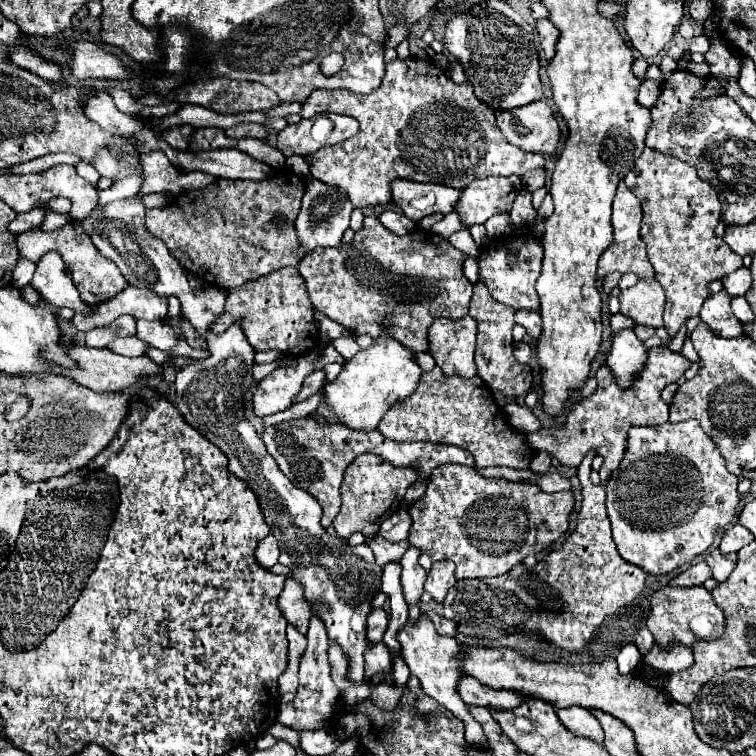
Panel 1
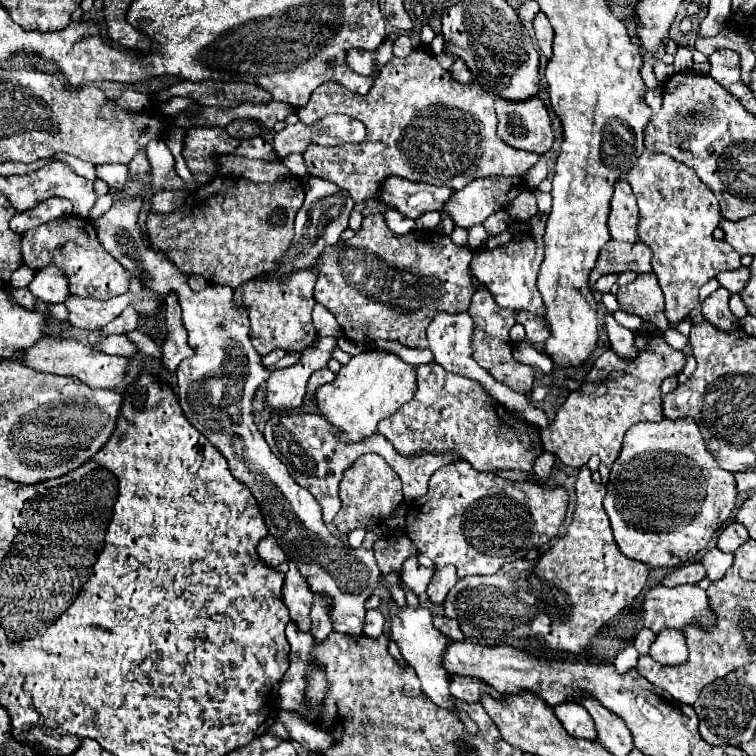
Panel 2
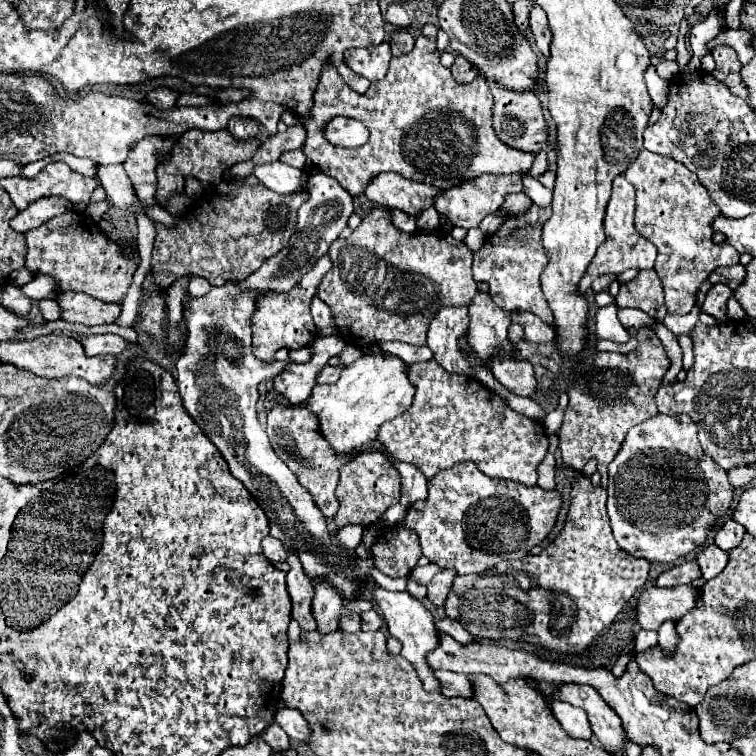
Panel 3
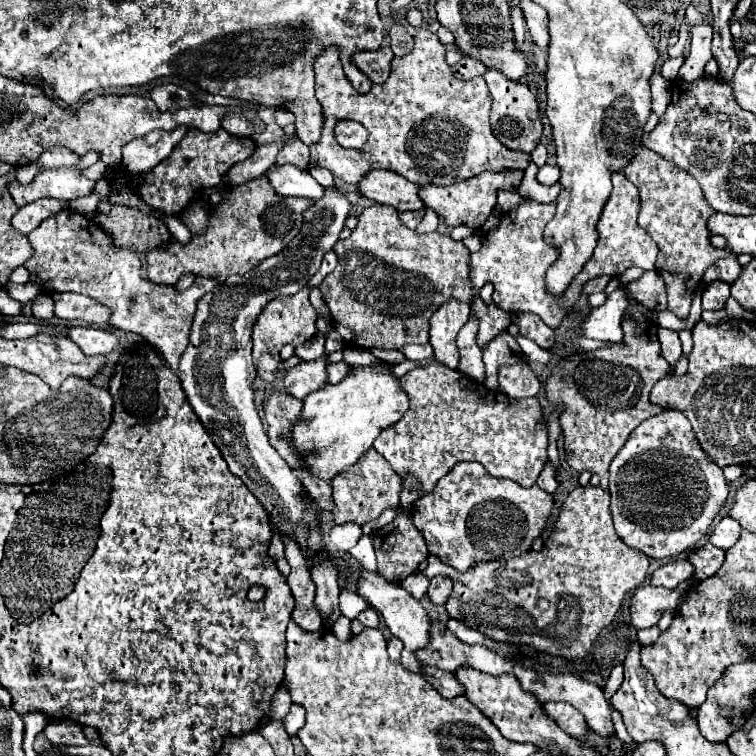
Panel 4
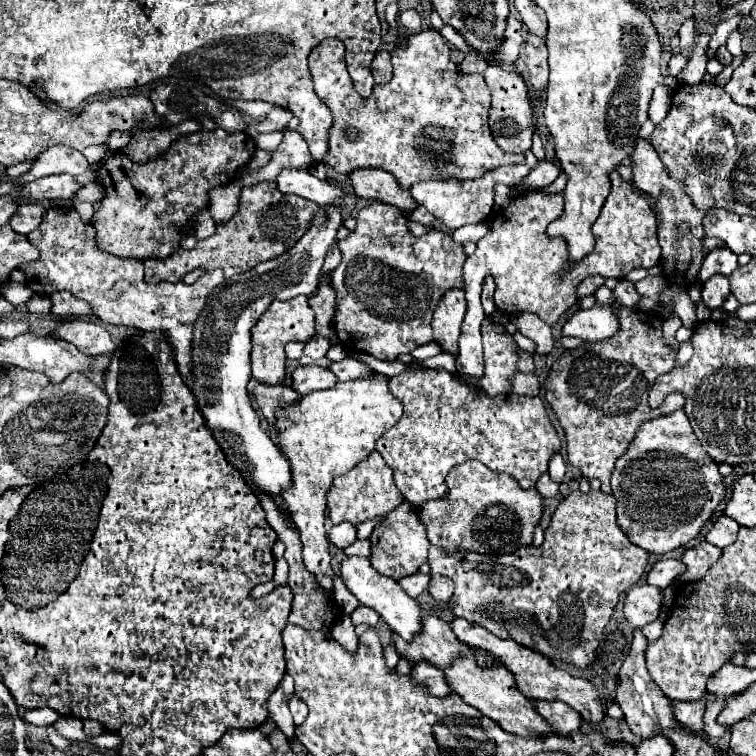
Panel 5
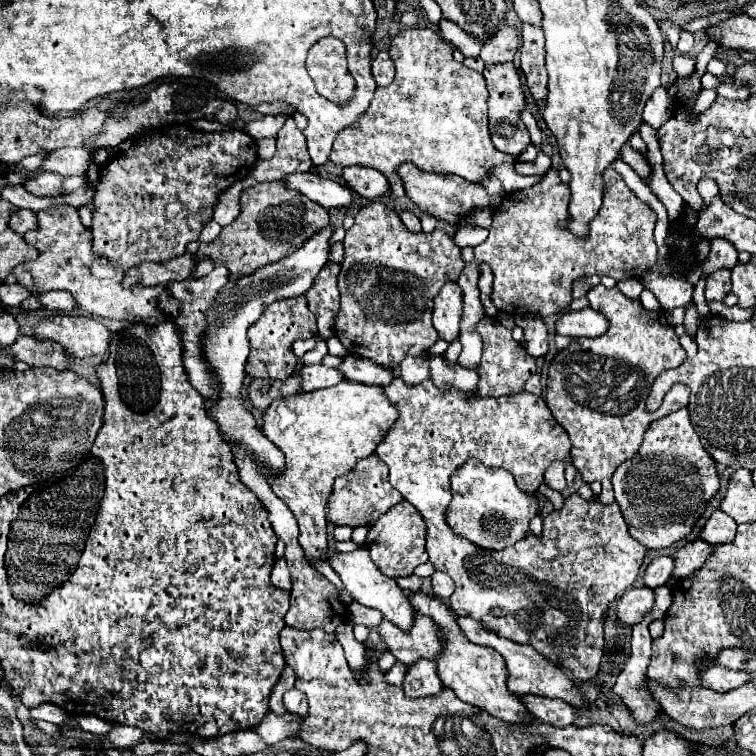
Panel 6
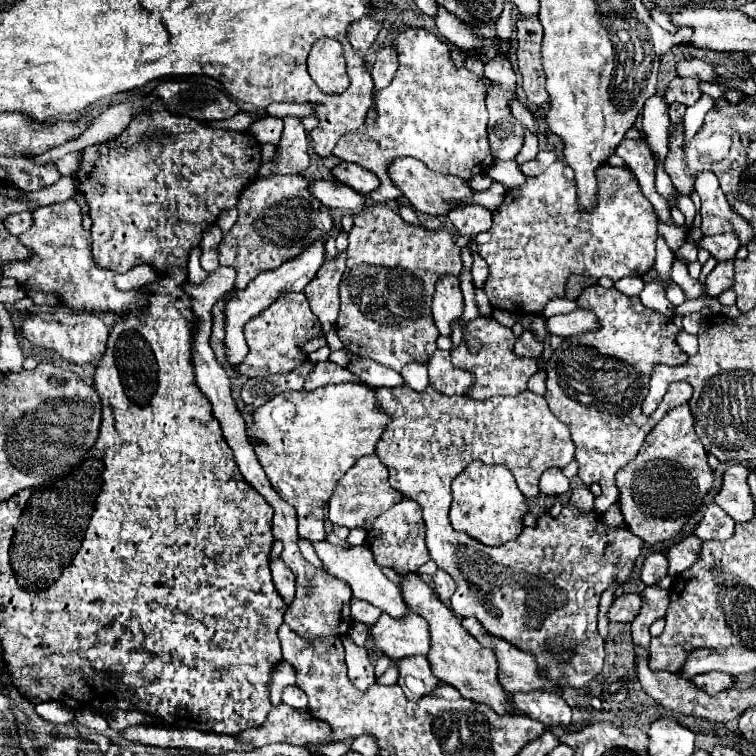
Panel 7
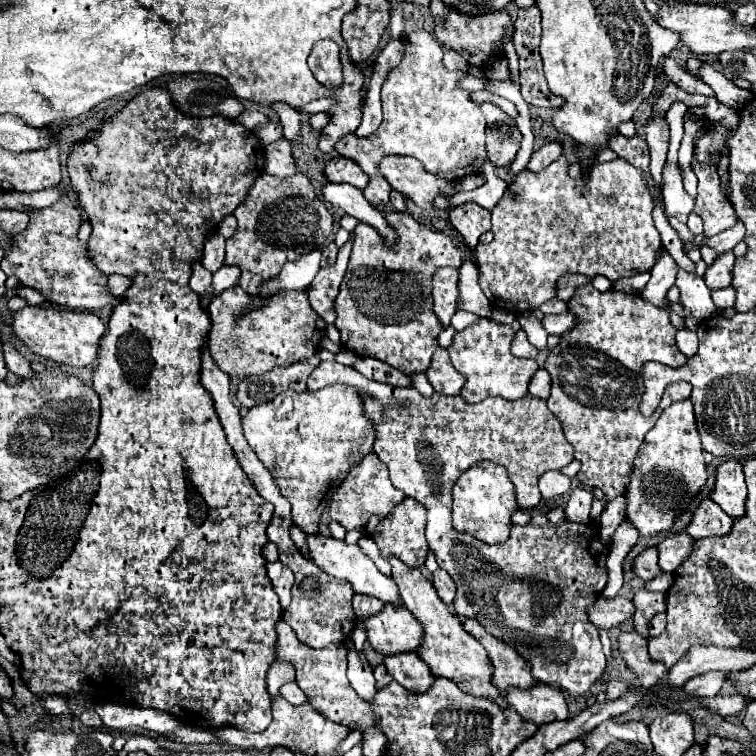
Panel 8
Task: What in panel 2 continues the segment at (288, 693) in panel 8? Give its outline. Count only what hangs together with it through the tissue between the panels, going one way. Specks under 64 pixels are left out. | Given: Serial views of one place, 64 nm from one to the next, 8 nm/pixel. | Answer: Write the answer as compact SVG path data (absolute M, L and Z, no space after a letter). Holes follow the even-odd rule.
M280 710L278 722L282 722L286 726L286 730L288 730L288 734L290 734L292 740L296 740L298 744L302 744L310 752L320 754L320 748L324 748L324 744L328 744L328 736L324 736L324 732L320 732L312 722L304 720L296 712Z

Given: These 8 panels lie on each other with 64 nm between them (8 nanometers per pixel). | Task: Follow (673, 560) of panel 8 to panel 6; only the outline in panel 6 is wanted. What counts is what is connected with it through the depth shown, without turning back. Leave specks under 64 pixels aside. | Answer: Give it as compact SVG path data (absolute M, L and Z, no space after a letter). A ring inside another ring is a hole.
M690 540L686 542L680 550L676 550L674 558L674 570L672 570L672 578L684 578L690 572L694 572L696 568L700 568L700 564L704 564L704 560L712 554L712 546L704 540Z

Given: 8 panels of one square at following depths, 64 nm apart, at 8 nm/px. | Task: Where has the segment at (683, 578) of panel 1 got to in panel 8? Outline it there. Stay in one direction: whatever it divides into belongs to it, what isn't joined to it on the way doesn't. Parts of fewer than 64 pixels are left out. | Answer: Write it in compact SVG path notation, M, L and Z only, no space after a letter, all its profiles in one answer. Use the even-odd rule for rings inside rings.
M646 548L642 554L638 554L632 562L632 572L640 576L642 580L650 580L658 576L662 570L658 566L658 552L656 548Z

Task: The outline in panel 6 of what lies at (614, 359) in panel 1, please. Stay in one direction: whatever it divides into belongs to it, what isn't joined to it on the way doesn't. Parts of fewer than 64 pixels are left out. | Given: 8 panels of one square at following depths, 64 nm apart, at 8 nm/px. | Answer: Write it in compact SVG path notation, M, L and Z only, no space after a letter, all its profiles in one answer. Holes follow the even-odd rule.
M624 278L624 280L620 280L616 284L616 288L622 290L624 296L628 296L628 298L638 298L640 292L644 290L644 286L642 286L642 282L638 278ZM584 308L578 312L564 312L556 320L556 334L562 336L600 336L608 330L608 322L600 312L592 308Z

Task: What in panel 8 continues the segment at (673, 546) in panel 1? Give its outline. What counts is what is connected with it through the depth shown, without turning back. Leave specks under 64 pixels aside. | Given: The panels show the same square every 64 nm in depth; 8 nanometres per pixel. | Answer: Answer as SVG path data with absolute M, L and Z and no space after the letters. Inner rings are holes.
M690 400L674 402L662 412L658 422L648 430L634 464L636 470L626 488L626 500L628 500L626 518L644 536L668 530L674 518L700 492L700 488L706 484L708 478L700 436L696 428L694 404Z

